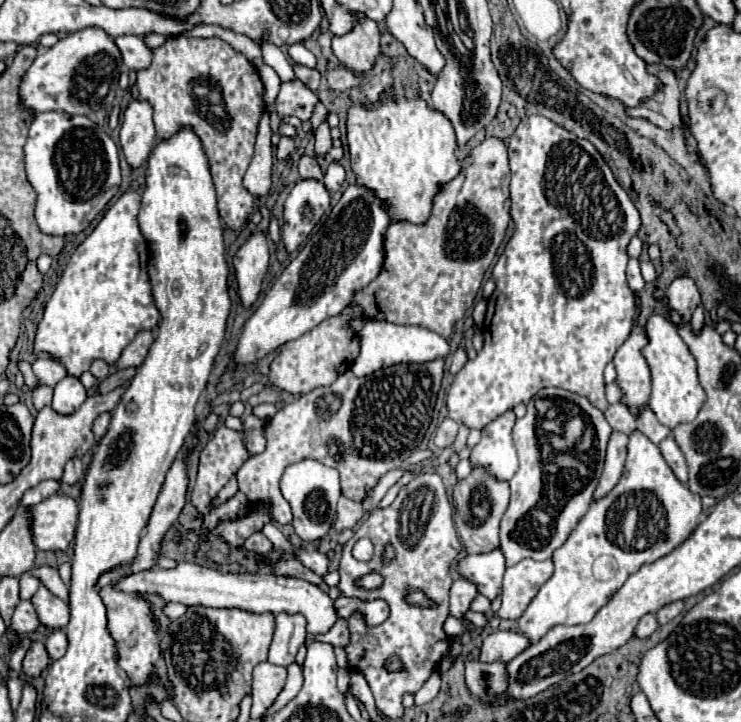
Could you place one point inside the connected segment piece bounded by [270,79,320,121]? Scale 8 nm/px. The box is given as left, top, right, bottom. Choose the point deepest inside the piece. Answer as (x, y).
(295, 98)

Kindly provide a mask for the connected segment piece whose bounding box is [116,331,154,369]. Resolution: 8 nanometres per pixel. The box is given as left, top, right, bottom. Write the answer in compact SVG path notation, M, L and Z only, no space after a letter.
M140 331L138 337L134 337L134 341L122 351L122 357L118 359L118 369L126 369L126 367L140 367L150 345L154 341L154 333L152 331Z

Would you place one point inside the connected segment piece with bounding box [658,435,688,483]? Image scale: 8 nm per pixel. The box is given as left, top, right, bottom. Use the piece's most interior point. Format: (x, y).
(671, 451)

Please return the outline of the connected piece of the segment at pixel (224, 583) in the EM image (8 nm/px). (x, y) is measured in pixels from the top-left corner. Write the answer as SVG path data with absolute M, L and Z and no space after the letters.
M178 561L174 569L144 569L142 573L124 573L126 565L118 565L118 569L110 569L110 573L102 573L98 577L98 587L114 585L124 593L136 595L158 595L164 601L174 601L182 605L204 605L204 607L234 607L248 613L302 613L308 621L308 633L326 633L338 619L334 601L324 593L318 585L312 585L302 579L280 577L280 575L260 575L260 573L220 573L216 569L208 569L196 563Z

